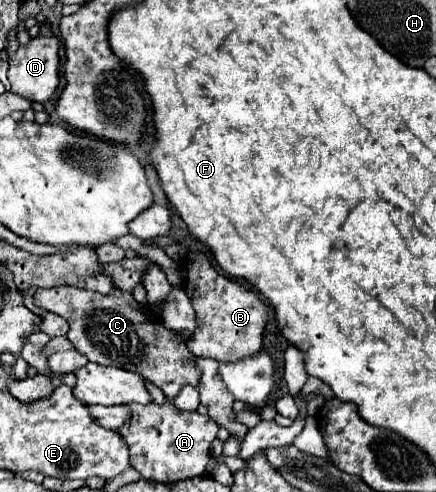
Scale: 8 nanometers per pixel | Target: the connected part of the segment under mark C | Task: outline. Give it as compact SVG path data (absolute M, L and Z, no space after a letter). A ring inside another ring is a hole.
M74 287L38 289L34 303L68 321L68 339L88 357L88 361L130 369L158 385L168 399L174 399L184 385L196 385L200 381L200 371L196 369L188 347L156 317L152 317L150 309L138 305L132 293L114 289L110 295L100 295Z

